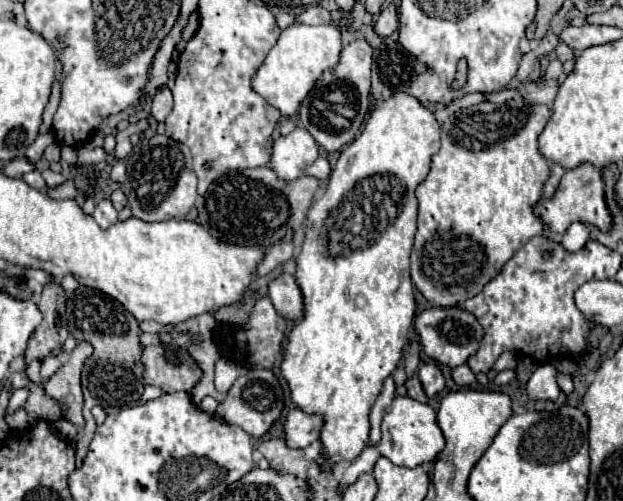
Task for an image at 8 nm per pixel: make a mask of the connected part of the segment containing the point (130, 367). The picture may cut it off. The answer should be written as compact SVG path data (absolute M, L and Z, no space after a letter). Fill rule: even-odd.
M77 286L77 290L67 298L67 330L77 342L89 342L93 346L93 354L85 360L81 374L85 394L83 416L87 418L93 406L123 408L139 402L143 392L143 364L139 362L143 346L139 342L139 322L133 314L129 314L111 296Z

